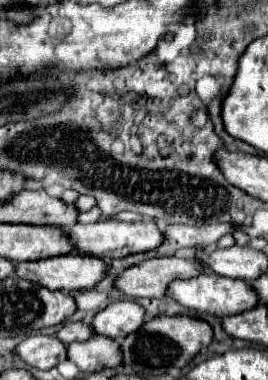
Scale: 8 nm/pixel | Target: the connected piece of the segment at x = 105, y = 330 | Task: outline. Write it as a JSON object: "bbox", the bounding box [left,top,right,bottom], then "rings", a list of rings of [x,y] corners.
{"bbox":[91,301,145,343],"rings":[[[115,301],[93,317],[91,329],[95,335],[103,335],[121,343],[121,339],[137,331],[143,321],[145,309],[141,305],[133,301]]]}

